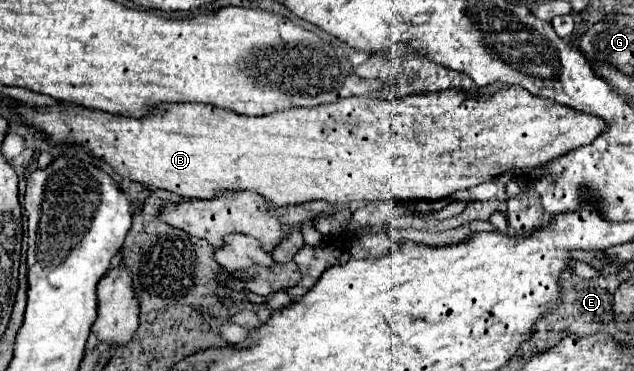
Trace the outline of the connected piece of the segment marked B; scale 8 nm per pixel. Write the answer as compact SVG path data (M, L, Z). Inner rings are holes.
M491 83L489 87L481 87L481 91L467 93L467 91L441 91L441 93L425 93L425 95L407 95L405 99L377 99L377 97L347 97L329 105L317 105L317 107L293 107L293 109L281 109L269 115L239 115L235 111L225 111L221 107L213 105L201 105L201 103L171 103L161 105L157 111L153 111L149 117L135 119L127 115L109 115L105 111L85 109L79 105L67 105L67 107L51 107L51 109L29 109L19 107L21 119L37 129L41 129L51 141L55 143L81 143L85 145L95 157L105 159L121 177L129 177L133 181L141 181L145 185L153 185L159 189L173 191L181 197L197 197L197 199L209 199L217 197L219 191L253 191L267 199L273 207L285 207L285 205L301 205L309 201L327 201L333 205L345 207L351 201L395 201L395 199L443 199L449 197L455 191L471 189L483 181L497 179L503 173L517 169L535 169L549 163L549 159L557 159L577 147L593 143L597 135L601 135L609 125L603 119L597 119L595 115L573 111L571 107L561 107L559 103L551 103L547 99L541 99L537 95L529 95L523 87L517 85L503 85L503 83Z

